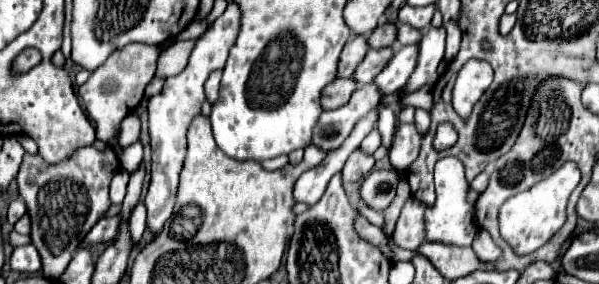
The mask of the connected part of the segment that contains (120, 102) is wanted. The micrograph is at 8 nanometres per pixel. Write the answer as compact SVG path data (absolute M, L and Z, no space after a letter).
M141 42L127 44L125 48L115 50L107 58L107 62L101 64L97 70L93 70L89 80L83 86L79 86L79 96L85 104L87 114L93 122L97 122L95 124L97 140L111 142L117 136L117 128L121 120L139 106L139 102L143 100L145 86L155 76L159 52L161 52L161 46L151 46L151 44L141 44Z

